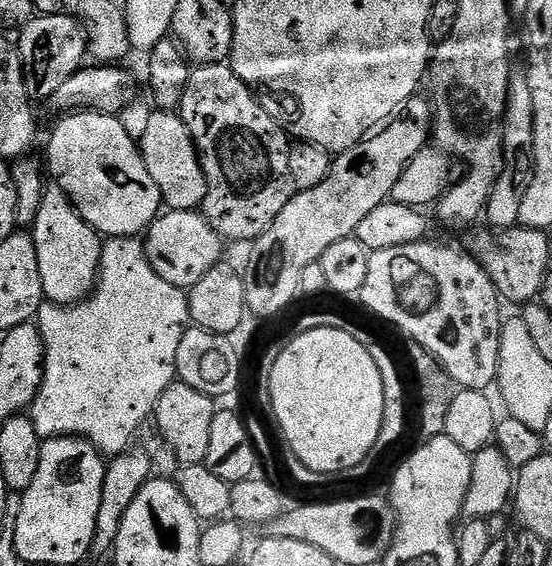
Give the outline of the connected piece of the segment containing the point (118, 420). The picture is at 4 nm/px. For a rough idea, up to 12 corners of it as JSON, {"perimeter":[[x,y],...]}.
{"perimeter":[[142,240],[44,303],[29,416],[114,459],[176,380],[192,324]]}

